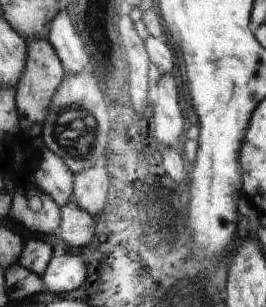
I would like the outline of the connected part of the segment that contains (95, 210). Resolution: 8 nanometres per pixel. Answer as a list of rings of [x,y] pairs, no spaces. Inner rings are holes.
[[[97,166],[88,167],[83,171],[73,173],[73,198],[92,217],[102,213],[106,199],[108,199],[108,189],[110,181],[104,169]]]

